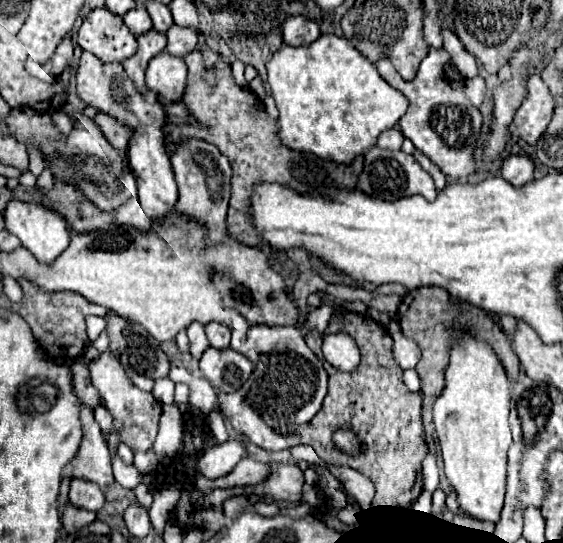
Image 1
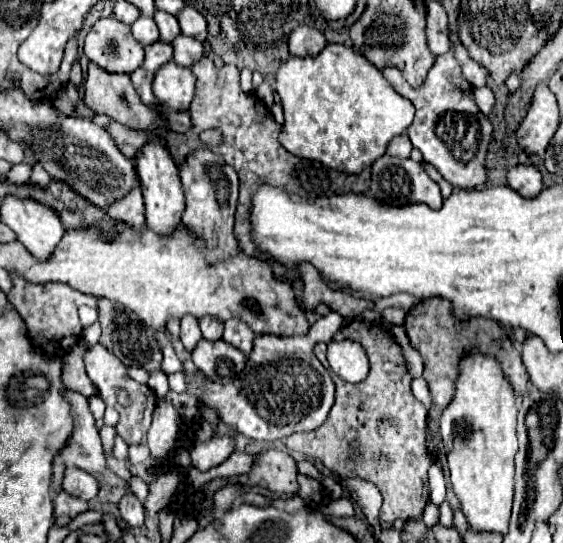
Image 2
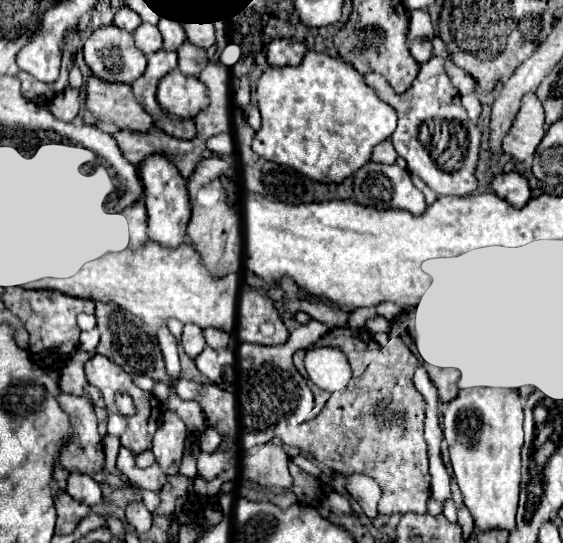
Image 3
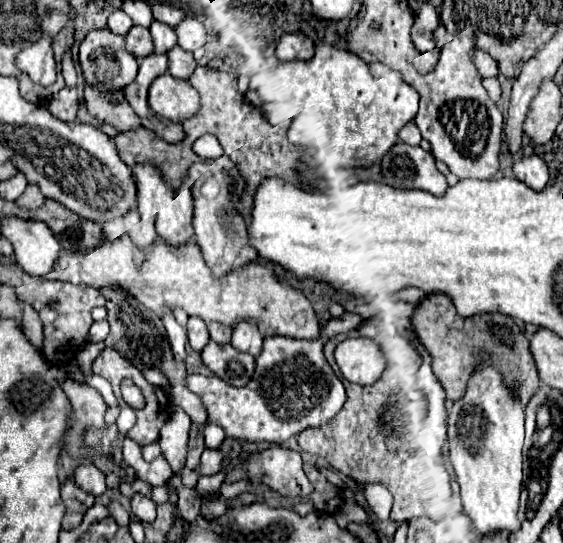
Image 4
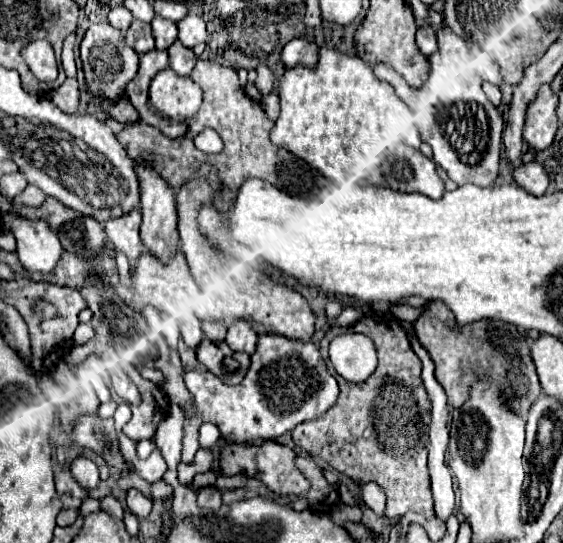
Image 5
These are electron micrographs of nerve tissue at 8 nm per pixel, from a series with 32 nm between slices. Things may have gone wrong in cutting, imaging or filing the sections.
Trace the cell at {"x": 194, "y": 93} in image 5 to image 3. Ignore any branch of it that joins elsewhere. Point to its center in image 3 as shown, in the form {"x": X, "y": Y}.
{"x": 181, "y": 96}

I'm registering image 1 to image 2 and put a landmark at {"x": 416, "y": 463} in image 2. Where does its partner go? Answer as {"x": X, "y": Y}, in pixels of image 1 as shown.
{"x": 409, "y": 454}

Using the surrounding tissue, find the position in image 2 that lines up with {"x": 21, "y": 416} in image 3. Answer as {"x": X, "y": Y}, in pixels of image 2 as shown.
{"x": 21, "y": 409}

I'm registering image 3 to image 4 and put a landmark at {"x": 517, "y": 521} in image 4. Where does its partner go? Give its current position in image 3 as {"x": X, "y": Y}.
{"x": 517, "y": 523}

